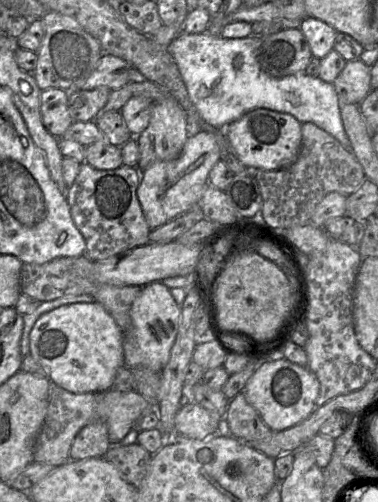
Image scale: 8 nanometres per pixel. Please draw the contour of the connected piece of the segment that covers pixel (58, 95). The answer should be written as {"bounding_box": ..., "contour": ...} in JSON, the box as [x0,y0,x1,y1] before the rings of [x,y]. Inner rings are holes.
{"bounding_box":[40,88,74,139],"contour":[[[57,88],[43,90],[40,95],[43,124],[46,130],[58,139],[74,122],[68,107],[69,95],[69,92]]]}

